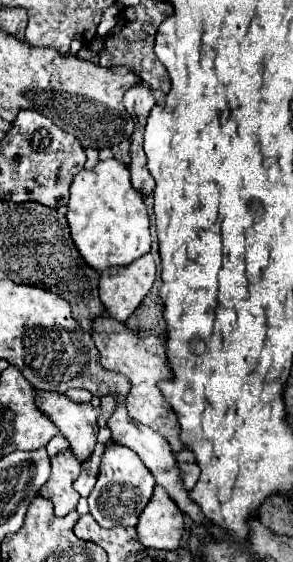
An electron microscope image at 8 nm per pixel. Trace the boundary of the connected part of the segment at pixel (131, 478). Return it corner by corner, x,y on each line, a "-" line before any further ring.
121,444
107,446
101,468
99,468
99,478
89,494
89,508
93,518
103,526
103,528
113,528
113,526
137,526
137,518
147,506
151,494
153,494
155,478
147,470
147,466
137,458
137,454

